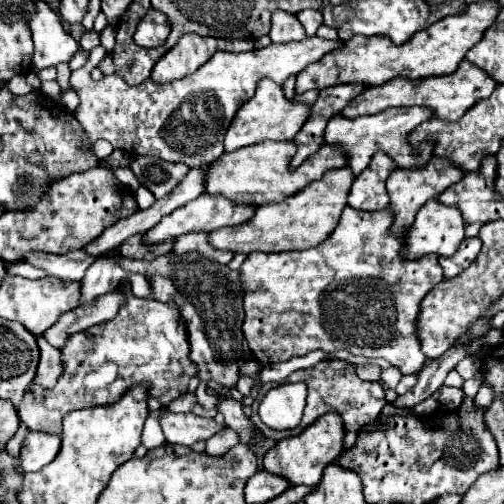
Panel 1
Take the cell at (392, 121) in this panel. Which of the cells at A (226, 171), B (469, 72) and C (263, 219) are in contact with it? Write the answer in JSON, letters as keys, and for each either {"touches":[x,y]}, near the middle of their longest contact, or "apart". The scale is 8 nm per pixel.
{"A":{"touches":[340,150]},"B":{"touches":[389,108]},"C":{"touches":[351,170]}}

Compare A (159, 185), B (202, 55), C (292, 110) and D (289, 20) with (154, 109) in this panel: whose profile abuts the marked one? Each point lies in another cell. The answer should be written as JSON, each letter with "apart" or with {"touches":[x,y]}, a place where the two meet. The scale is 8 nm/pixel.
{"A":{"touches":[163,160]},"B":{"touches":[200,66]},"C":{"touches":[245,103]},"D":{"touches":[290,41]}}

